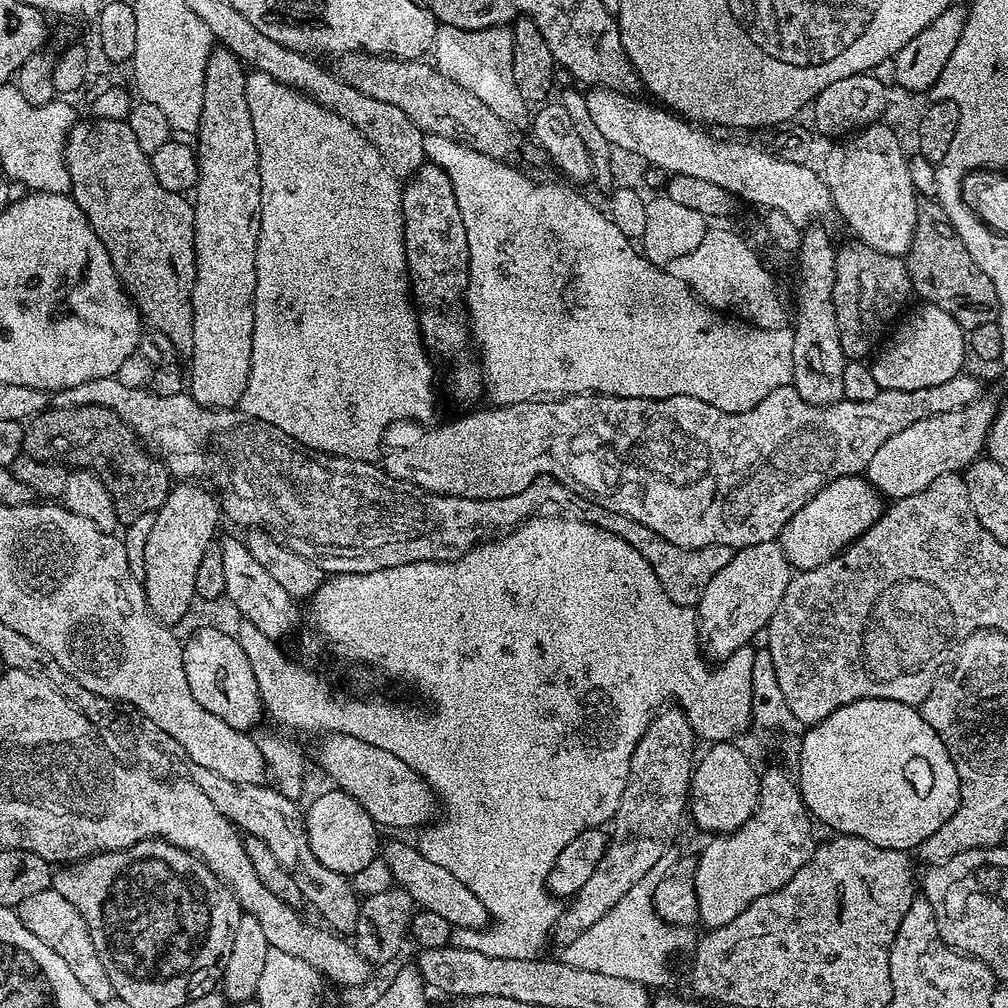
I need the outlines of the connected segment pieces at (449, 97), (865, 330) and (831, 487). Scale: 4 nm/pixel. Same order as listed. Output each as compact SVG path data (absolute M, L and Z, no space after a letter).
M346 52L343 56L339 57L335 61L336 66L334 66L334 73L339 78L339 80L344 80L350 86L355 88L355 90L360 90L362 94L369 95L370 98L376 98L381 102L388 102L393 106L398 106L398 109L402 110L403 113L410 118L411 122L421 129L421 131L428 136L437 136L438 138L450 138L450 142L458 142L462 146L466 146L470 150L478 150L478 154L486 154L490 158L494 158L495 160L503 160L506 164L511 164L513 166L519 165L521 162L520 159L524 156L524 136L519 132L516 128L511 128L509 121L505 119L503 116L499 116L498 114L494 114L494 110L490 110L490 106L486 106L486 102L482 102L482 98L478 98L478 94L476 92L471 92L470 90L466 90L466 86L458 86L458 82L454 82L450 79L446 74L442 74L437 70L435 66L431 63L427 64L427 59L421 58L419 60L399 60L397 56L372 56L369 52Z
M851 243L836 249L834 314L838 318L838 338L845 357L864 360L871 357L881 343L884 327L888 323L891 325L905 311L904 303L913 295L912 279L907 263L901 257L882 254L868 244Z
M863 475L840 476L832 480L818 493L780 532L778 543L786 554L793 569L805 572L822 562L830 562L838 553L843 552L852 541L858 539L884 512L885 501L879 492L868 483Z

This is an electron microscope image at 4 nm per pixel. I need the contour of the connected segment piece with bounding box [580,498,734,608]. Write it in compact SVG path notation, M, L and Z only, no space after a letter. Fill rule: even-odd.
M584 498L580 508L584 511L581 512L583 519L588 523L607 532L613 532L615 536L621 536L623 540L630 542L630 546L634 546L634 550L638 550L638 554L642 554L642 558L646 558L646 562L650 562L666 595L687 608L699 605L706 586L710 586L710 578L714 578L714 574L718 574L718 570L722 570L722 566L726 566L726 562L730 562L734 551L728 544L718 544L710 548L674 546L674 542L666 542L666 538L662 538L662 534L654 534L654 530L650 530L650 526L642 526L642 522L634 522L634 518L630 518L626 514L606 510L606 506L588 498Z

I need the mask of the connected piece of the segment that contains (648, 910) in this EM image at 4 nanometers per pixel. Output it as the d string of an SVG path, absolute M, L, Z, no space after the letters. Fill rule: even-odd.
M645 878L637 882L601 920L594 922L594 926L586 930L584 936L574 938L574 942L566 945L568 963L582 970L614 972L622 978L635 979L639 984L655 986L662 983L668 976L668 959L671 958L672 952L678 951L687 942L690 932L687 928L672 927L656 913L656 907L652 901L655 889L655 879Z

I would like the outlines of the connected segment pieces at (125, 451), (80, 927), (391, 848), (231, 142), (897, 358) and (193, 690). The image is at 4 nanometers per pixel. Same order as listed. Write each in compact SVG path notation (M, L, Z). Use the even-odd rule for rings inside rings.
M102 406L49 407L39 412L24 424L23 455L94 473L110 490L116 519L124 526L142 514L156 513L168 497L170 477L163 462L140 443L118 414Z
M53 887L41 890L17 904L14 911L22 926L30 930L30 934L42 938L42 942L46 942L46 946L50 946L54 954L59 954L66 961L74 978L78 978L79 984L90 993L90 998L94 998L97 1005L103 1006L106 1001L113 999L110 977L106 975L106 966L102 966L102 958L98 958L98 950L94 950L94 938L90 938L86 918L82 918L82 914L78 914L78 910L70 906L70 902L62 898L62 894L58 894Z
M392 840L388 844L387 841L382 848L382 858L390 866L395 887L406 890L417 909L439 914L440 917L446 918L446 922L452 924L453 929L489 927L490 917L486 906L478 902L478 894L474 894L474 890L470 890L466 882L458 882L458 878L454 878L450 870L430 862L430 858L423 856L415 843Z
M213 47L204 71L202 114L194 133L194 151L198 162L198 178L192 205L196 247L196 277L192 291L194 342L190 353L192 372L190 368L186 376L187 391L204 408L236 408L239 400L241 403L245 399L244 391L252 365L262 174L258 142L254 138L254 122L250 118L250 106L246 102L247 81L246 68L241 60L226 47Z
M921 303L919 307L912 313L909 311L895 325L896 333L887 337L888 345L886 340L871 361L874 382L878 382L878 386L885 392L926 390L930 386L942 386L942 382L950 382L950 378L965 371L966 329L958 326L958 322L954 322L946 310L938 310L938 306Z
M200 628L189 640L185 639L183 645L182 662L186 670L186 682L190 682L190 694L194 694L198 706L222 718L226 726L239 732L251 733L252 727L262 717L262 705L258 678L254 678L250 658L246 658L246 650L242 650L239 640L231 631Z

